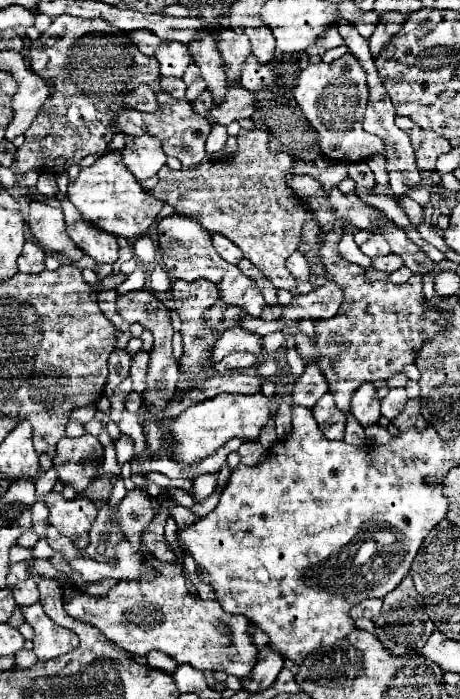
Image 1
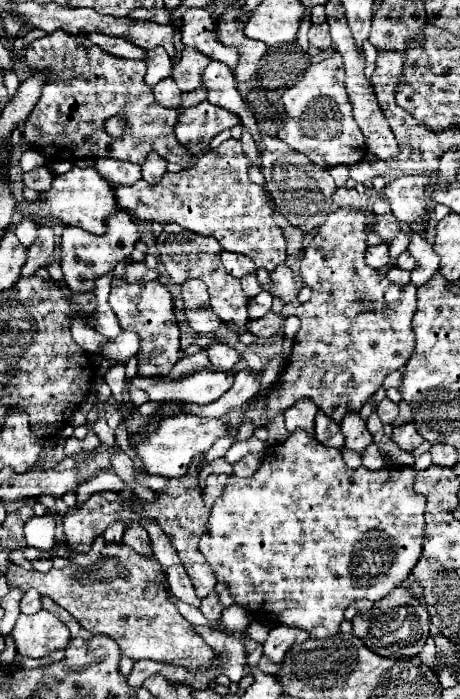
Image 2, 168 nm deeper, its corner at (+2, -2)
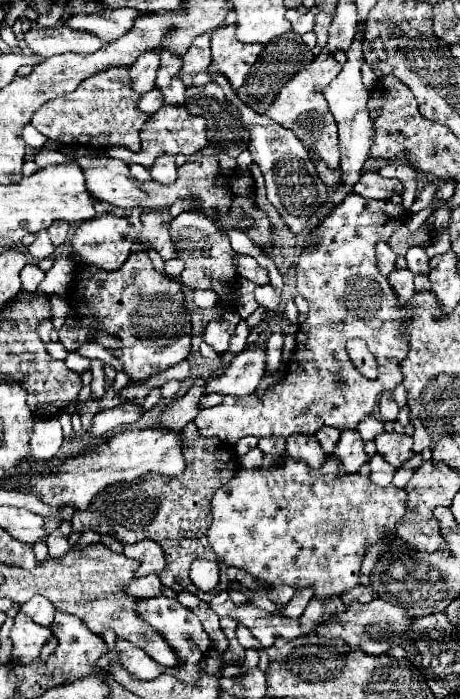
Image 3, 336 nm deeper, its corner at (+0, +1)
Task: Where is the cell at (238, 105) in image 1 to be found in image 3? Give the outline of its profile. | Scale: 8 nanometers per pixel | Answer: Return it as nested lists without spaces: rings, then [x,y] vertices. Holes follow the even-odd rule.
[[[160,107],[156,113],[150,115],[148,123],[144,123],[144,127],[140,131],[140,139],[142,139],[140,153],[132,153],[126,147],[104,147],[104,149],[90,149],[90,151],[92,153],[104,153],[108,157],[118,157],[118,159],[126,161],[128,165],[138,163],[144,169],[150,169],[154,165],[156,157],[162,155],[162,153],[192,155],[192,153],[204,149],[208,145],[206,121],[202,117],[192,117],[184,107]]]

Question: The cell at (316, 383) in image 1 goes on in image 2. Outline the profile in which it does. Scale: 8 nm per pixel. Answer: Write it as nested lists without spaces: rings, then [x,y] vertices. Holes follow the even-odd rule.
[[[300,398],[294,406],[290,406],[284,414],[286,428],[294,432],[296,428],[304,428],[310,436],[314,436],[314,416],[316,416],[316,404],[312,398]]]

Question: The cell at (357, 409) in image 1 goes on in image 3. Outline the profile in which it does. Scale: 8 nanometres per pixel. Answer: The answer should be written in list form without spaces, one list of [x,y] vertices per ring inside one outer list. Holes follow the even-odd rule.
[[[352,429],[342,431],[340,441],[332,455],[336,459],[340,459],[342,473],[346,473],[346,475],[358,473],[360,467],[368,461],[366,453],[364,453],[364,441],[358,437],[358,431],[352,431]]]

